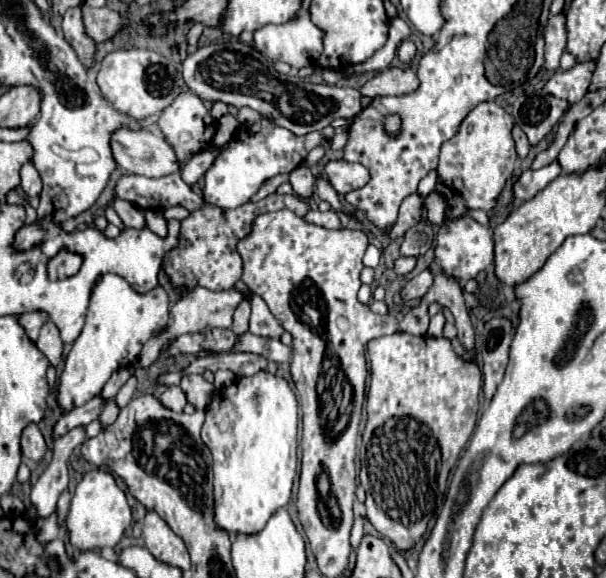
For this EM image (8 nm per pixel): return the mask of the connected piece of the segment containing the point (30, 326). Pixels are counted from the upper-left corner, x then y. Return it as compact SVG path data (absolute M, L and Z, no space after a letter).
M33 311L33 313L21 313L17 315L17 319L19 319L19 325L25 329L27 337L35 343L39 337L39 329L49 319L49 315L45 311Z

